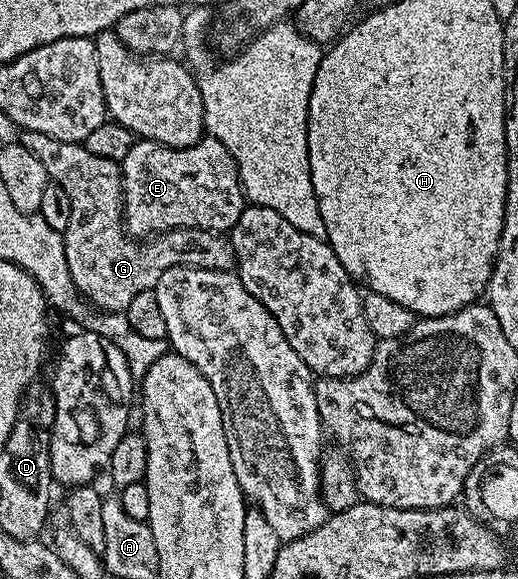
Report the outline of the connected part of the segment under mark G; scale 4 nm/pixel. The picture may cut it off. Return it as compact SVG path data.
M20 130L17 139L18 142L23 144L25 149L29 149L34 153L37 157L37 161L41 161L41 165L45 165L45 173L47 174L48 180L57 185L61 185L61 189L65 189L65 194L69 196L69 225L63 232L61 232L63 236L63 244L65 245L65 261L69 261L69 273L73 273L73 285L79 291L79 294L91 304L92 308L101 311L126 312L129 301L133 301L133 297L137 297L137 293L154 289L157 285L157 281L161 277L161 273L170 267L200 267L201 269L213 269L214 271L236 270L235 250L233 249L230 238L223 233L203 231L200 227L176 227L172 230L156 234L154 237L148 238L146 241L140 241L138 238L128 235L127 228L123 222L123 173L120 164L109 161L105 157L97 157L97 153L89 153L89 149L84 144L57 141L57 137L48 137L46 133Z

